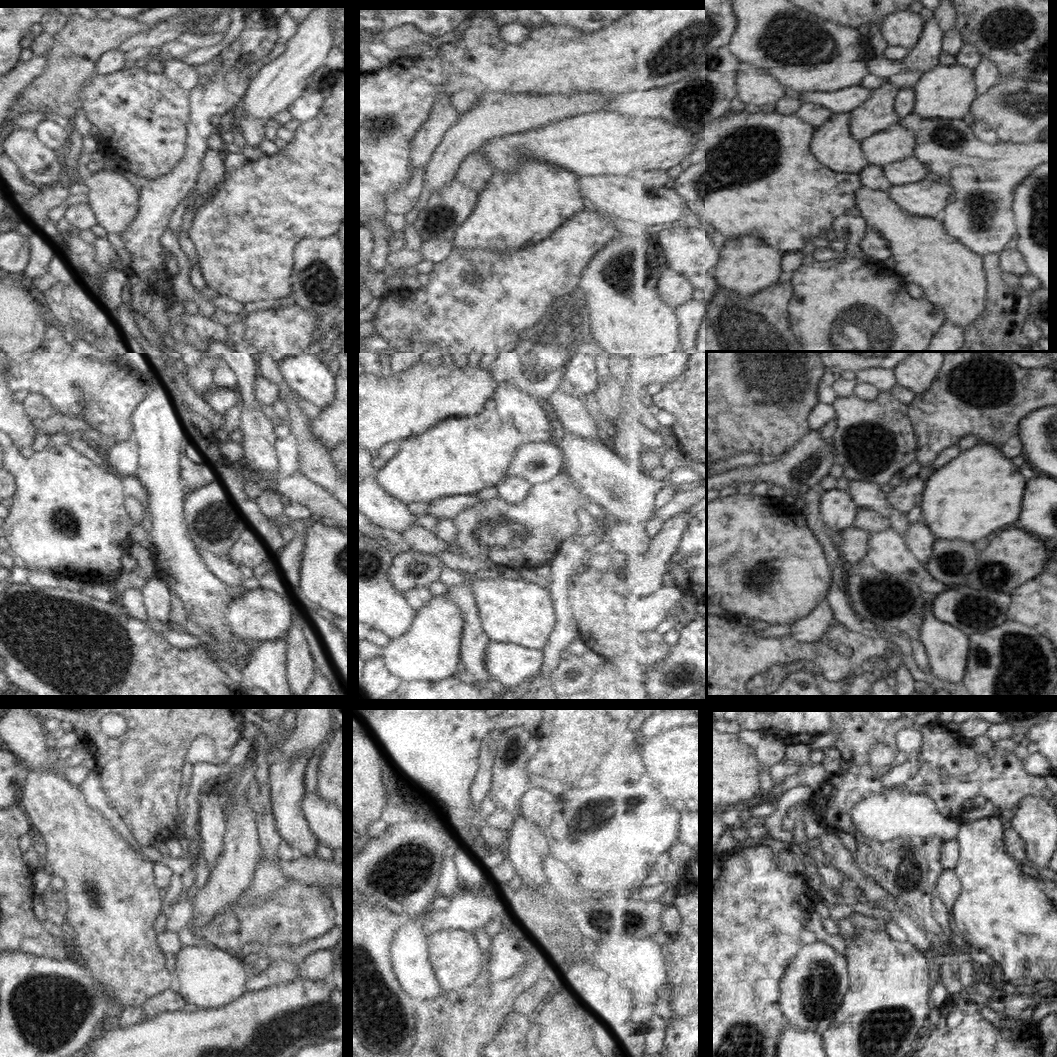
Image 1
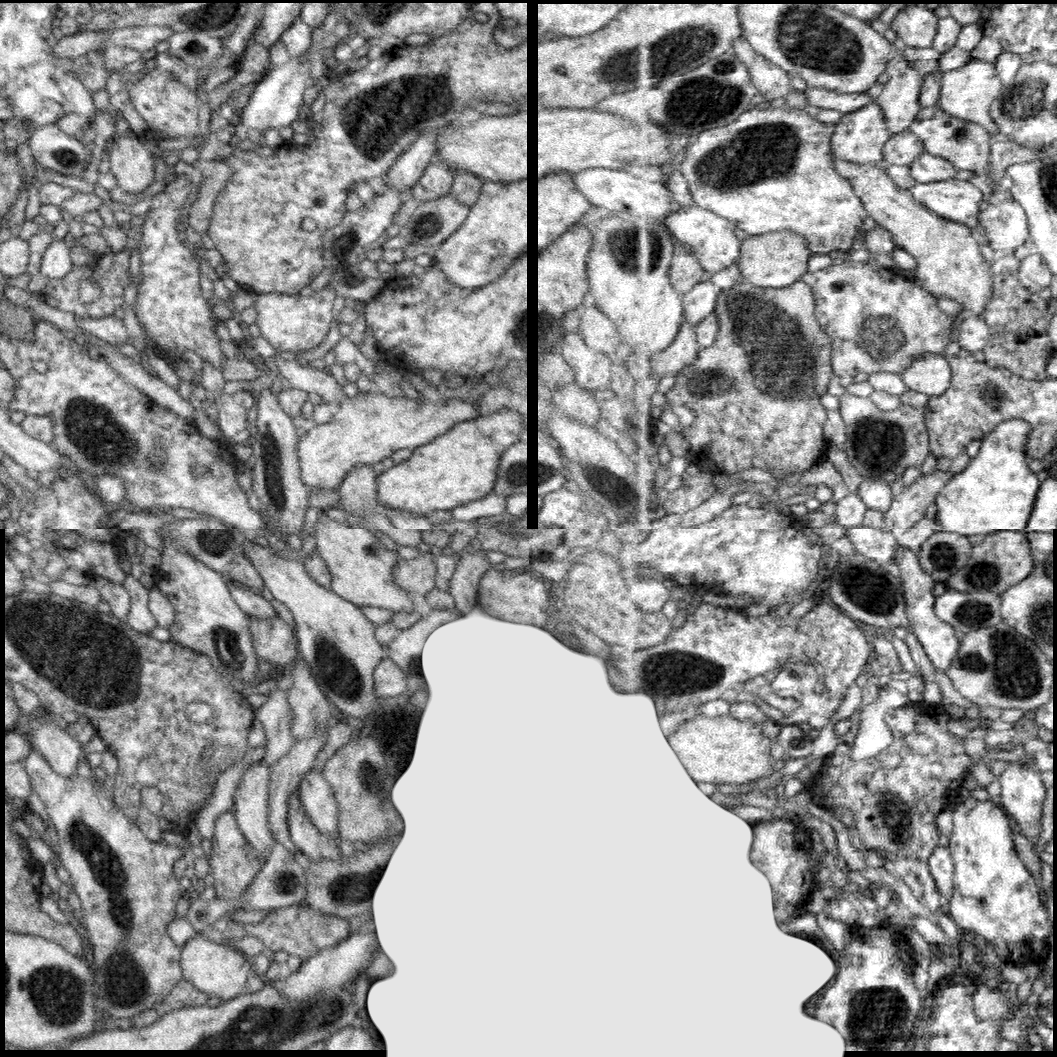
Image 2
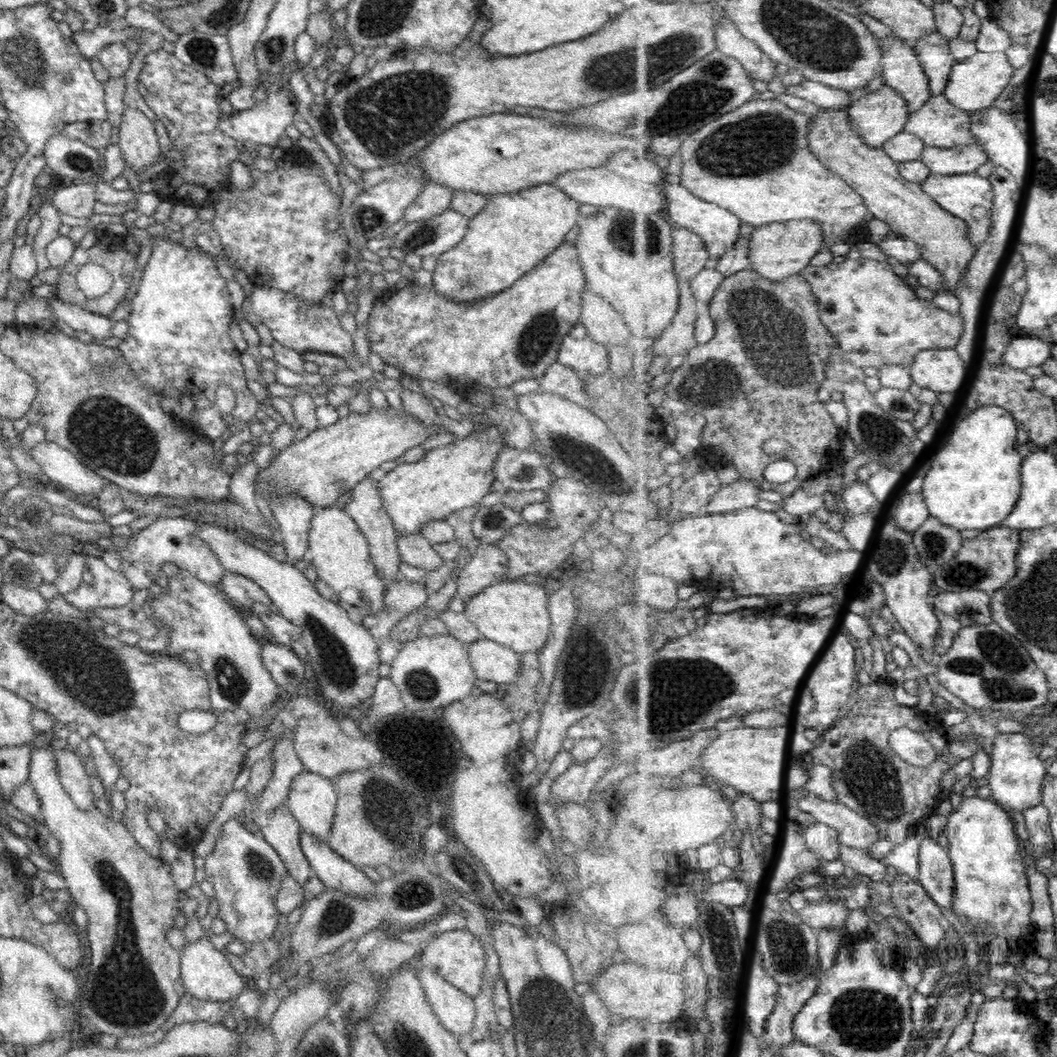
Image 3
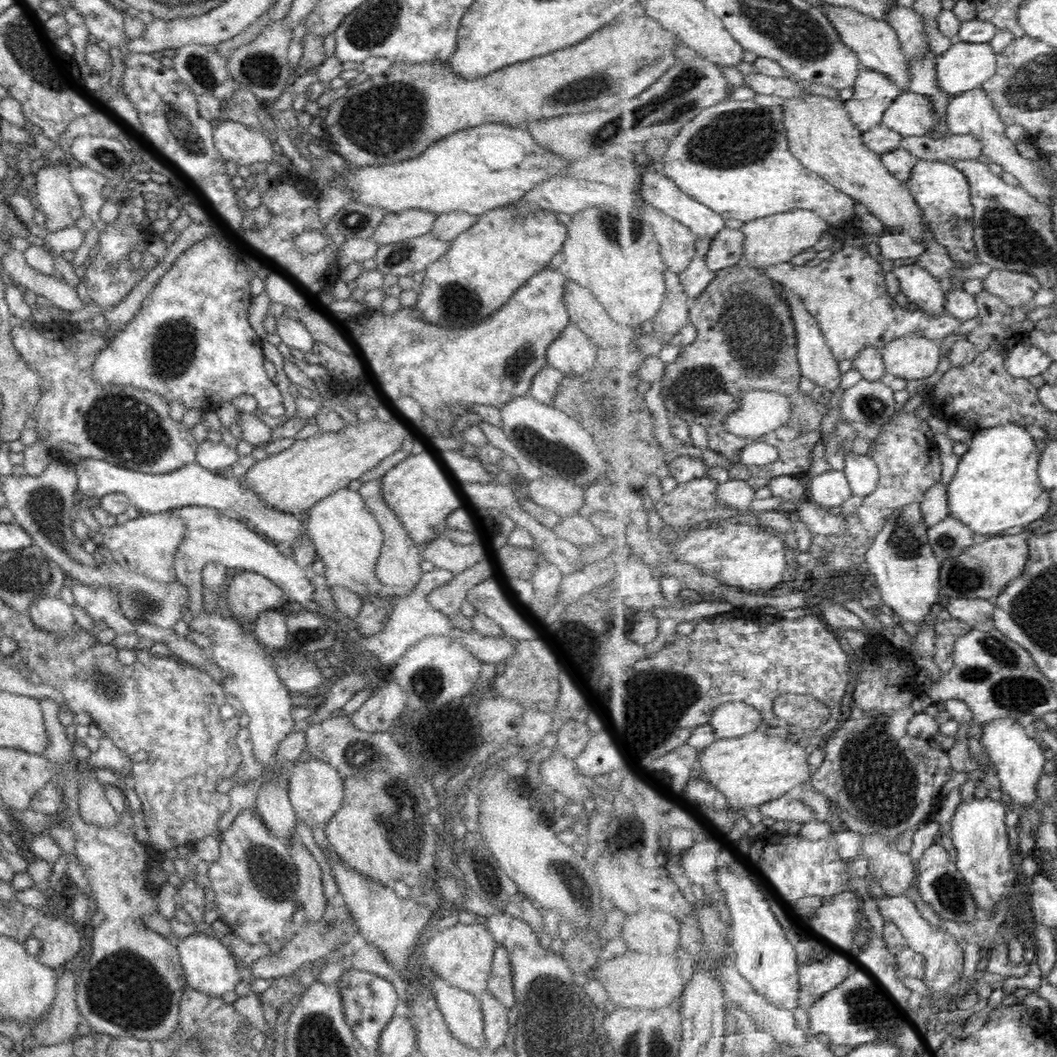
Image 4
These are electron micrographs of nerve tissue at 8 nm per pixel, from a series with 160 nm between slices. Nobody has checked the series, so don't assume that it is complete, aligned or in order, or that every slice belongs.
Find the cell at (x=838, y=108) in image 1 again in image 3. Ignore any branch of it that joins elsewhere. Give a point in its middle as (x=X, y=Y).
(x=825, y=97)

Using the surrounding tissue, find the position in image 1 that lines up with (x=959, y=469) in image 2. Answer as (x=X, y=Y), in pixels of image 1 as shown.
(x=951, y=456)

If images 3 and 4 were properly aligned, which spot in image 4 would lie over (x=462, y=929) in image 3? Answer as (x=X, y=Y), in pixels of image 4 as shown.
(x=462, y=922)

